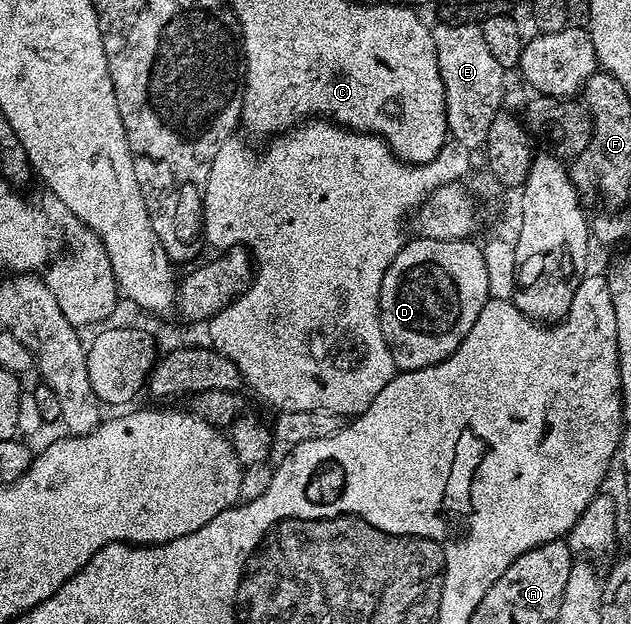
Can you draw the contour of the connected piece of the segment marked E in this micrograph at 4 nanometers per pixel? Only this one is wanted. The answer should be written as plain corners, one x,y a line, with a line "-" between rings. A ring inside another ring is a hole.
447,24
431,26
433,44
437,48
437,68
445,88
447,133
468,152
482,147
489,136
489,124
501,113
503,78
505,71
485,45
482,29
475,24

